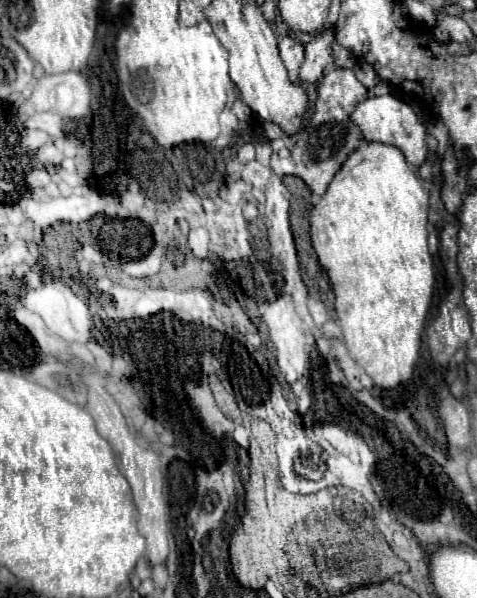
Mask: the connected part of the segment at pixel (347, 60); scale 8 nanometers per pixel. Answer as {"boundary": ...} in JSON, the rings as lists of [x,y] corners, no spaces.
{"boundary":[[[339,45],[339,47],[335,47],[335,65],[337,65],[337,67],[347,67],[347,69],[351,69],[351,67],[355,65],[355,59],[353,59],[353,55],[351,55],[347,49],[343,49],[343,47]]]}

